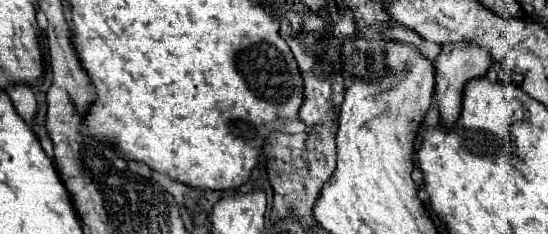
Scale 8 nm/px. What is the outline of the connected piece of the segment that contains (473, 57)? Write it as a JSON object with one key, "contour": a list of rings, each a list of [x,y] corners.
{"contour":[[[468,41],[442,45],[440,55],[434,59],[434,69],[436,69],[436,97],[438,97],[438,107],[440,107],[440,119],[446,127],[452,127],[452,123],[460,115],[462,89],[466,81],[470,81],[472,77],[484,77],[490,65],[492,65],[492,55],[488,53],[488,49],[480,45],[472,45]]]}

